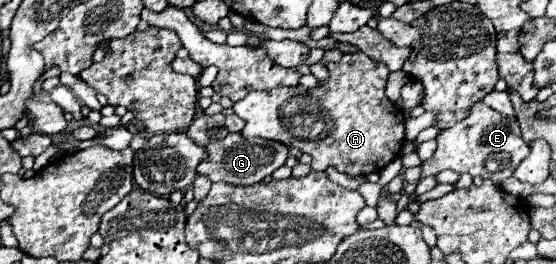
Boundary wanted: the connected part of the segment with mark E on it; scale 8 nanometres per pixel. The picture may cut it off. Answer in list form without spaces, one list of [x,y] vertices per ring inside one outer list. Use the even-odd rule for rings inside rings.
[[[477,101],[471,109],[471,115],[463,121],[457,121],[453,127],[443,129],[437,135],[437,151],[431,159],[423,161],[421,165],[421,179],[435,175],[443,169],[453,169],[457,173],[469,173],[479,175],[483,179],[491,179],[493,183],[501,183],[505,177],[511,177],[515,167],[529,155],[529,143],[523,141],[521,129],[517,125],[517,119],[509,119],[495,109],[489,109],[483,101]],[[487,159],[495,161],[495,171],[487,169]]]

